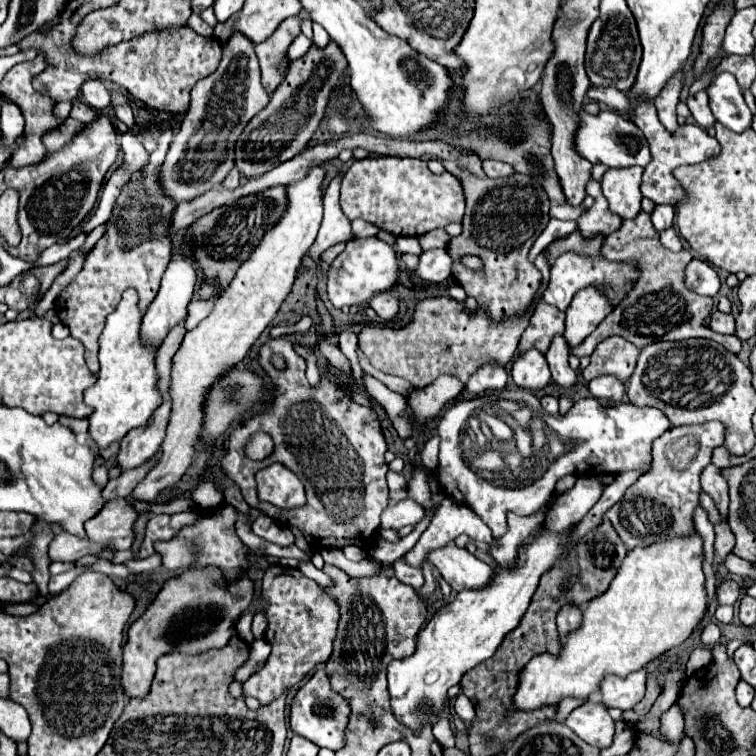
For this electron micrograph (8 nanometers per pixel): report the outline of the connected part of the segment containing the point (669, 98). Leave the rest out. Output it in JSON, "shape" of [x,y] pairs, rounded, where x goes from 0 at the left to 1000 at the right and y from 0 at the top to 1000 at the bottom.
{"shape":[[[902,94],[894,97],[894,104],[889,104],[886,115],[878,118],[878,126],[873,126],[873,131],[868,131],[868,147],[870,147],[870,157],[873,163],[886,173],[894,176],[897,173],[897,160],[894,160],[894,136],[899,131],[899,118],[902,118]]]}

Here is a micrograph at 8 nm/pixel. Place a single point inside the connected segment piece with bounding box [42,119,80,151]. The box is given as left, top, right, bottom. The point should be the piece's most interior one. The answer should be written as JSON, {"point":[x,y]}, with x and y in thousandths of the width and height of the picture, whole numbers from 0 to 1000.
{"point":[75,181]}

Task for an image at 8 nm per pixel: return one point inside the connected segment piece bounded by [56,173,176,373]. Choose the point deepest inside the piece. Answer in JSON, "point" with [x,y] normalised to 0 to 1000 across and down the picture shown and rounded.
{"point":[177,335]}

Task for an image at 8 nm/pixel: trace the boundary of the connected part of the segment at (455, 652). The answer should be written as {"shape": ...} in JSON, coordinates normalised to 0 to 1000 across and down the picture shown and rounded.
{"shape":[[[714,697],[709,710],[688,724],[683,753],[672,755],[656,750],[659,761],[646,779],[608,782],[598,798],[574,811],[574,816],[550,843],[550,861],[542,869],[519,874],[513,880],[516,930],[526,956],[553,972],[561,959],[574,959],[585,948],[593,911],[608,903],[608,896],[622,882],[630,882],[653,866],[667,840],[688,824],[688,813],[693,813],[714,761],[720,761],[743,731],[746,724],[741,721],[741,705],[725,705],[720,697]]]}

